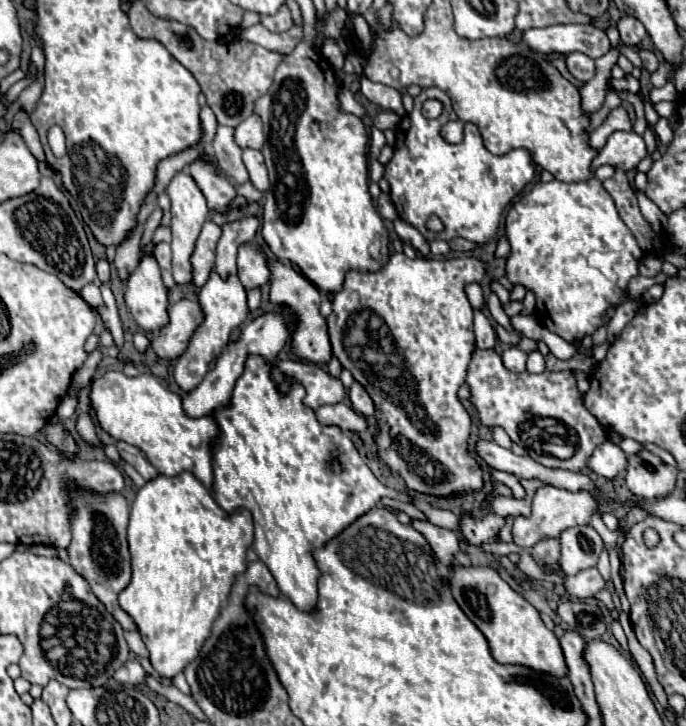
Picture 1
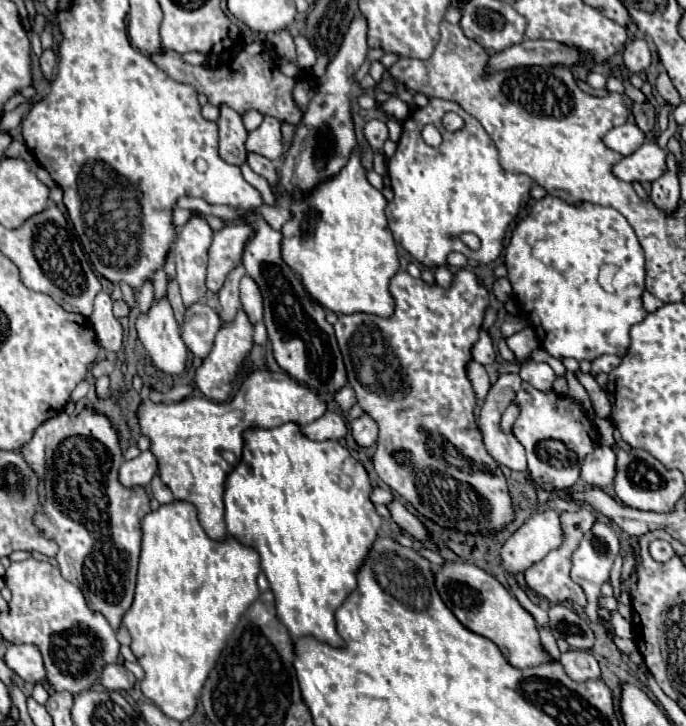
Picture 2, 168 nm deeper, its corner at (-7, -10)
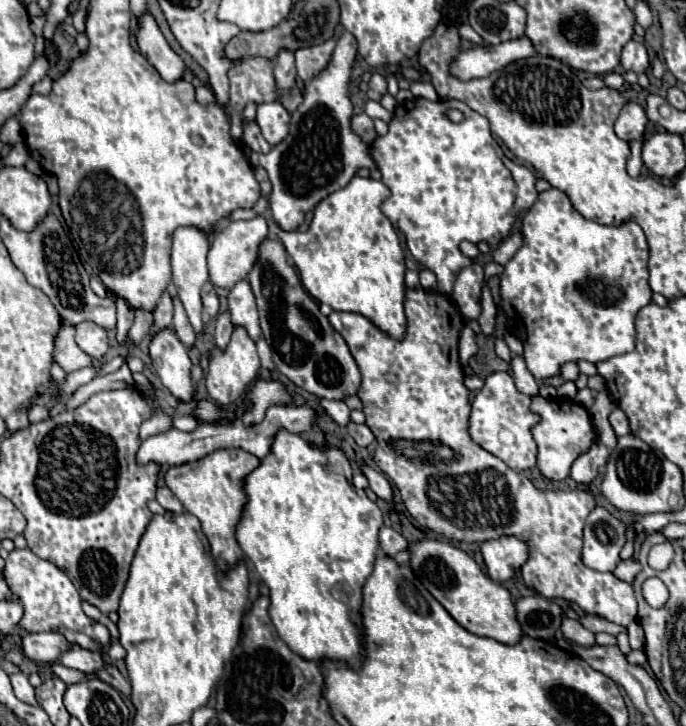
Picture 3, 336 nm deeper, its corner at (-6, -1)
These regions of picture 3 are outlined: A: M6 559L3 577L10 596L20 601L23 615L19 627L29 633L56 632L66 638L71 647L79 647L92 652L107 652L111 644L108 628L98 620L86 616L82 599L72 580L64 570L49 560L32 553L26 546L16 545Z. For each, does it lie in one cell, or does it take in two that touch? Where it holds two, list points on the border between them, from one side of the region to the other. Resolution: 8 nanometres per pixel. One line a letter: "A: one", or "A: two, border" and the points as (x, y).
A: one

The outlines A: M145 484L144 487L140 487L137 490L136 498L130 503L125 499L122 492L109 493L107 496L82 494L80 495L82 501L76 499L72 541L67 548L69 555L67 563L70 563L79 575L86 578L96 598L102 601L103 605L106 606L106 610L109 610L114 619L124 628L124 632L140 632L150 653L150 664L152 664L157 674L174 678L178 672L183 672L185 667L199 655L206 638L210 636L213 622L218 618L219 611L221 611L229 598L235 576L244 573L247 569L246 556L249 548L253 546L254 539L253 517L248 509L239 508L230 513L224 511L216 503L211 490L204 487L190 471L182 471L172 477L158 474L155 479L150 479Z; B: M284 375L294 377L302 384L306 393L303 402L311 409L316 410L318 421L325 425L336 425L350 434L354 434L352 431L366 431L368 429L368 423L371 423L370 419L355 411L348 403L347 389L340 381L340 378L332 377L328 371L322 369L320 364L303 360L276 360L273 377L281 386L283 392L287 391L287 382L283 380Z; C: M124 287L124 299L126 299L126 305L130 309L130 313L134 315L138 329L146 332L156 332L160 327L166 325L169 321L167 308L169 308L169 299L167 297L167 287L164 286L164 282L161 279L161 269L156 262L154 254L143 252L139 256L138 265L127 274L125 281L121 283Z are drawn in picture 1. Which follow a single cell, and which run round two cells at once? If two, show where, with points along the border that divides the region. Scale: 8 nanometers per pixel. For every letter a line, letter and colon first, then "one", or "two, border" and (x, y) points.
A: two, border (130, 503), (126, 531), (130, 580), (117, 595), (117, 602), (131, 616), (138, 631)
B: two, border (347, 401), (322, 404), (316, 410)
C: one

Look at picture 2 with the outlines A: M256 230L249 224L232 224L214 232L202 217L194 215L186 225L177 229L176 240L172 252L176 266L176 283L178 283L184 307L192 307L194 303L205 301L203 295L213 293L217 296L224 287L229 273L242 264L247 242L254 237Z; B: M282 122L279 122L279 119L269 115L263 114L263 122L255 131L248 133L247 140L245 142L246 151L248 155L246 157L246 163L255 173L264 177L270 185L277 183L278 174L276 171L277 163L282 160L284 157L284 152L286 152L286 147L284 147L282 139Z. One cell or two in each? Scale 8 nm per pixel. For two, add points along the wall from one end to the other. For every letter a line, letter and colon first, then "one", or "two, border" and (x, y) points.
A: two, border (214, 232), (207, 249), (205, 272), (205, 287), (209, 293)
B: two, border (248, 152), (262, 154), (275, 164)

